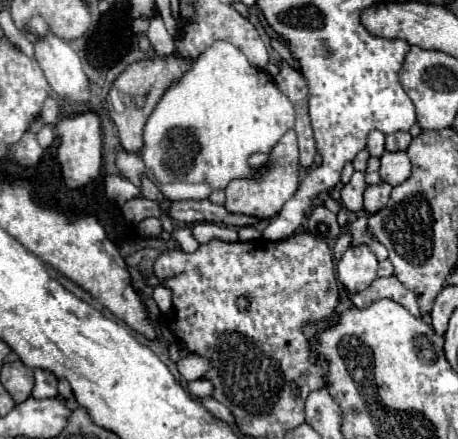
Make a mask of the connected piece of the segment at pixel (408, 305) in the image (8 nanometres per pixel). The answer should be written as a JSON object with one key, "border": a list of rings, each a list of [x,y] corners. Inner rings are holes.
{"border":[[[388,276],[388,278],[376,278],[366,290],[358,292],[352,296],[352,302],[356,308],[364,308],[368,306],[370,302],[374,300],[380,300],[380,298],[388,298],[388,300],[394,300],[398,304],[402,304],[410,314],[414,316],[420,316],[420,310],[418,310],[418,304],[416,304],[416,296],[404,288],[396,276]]]}

